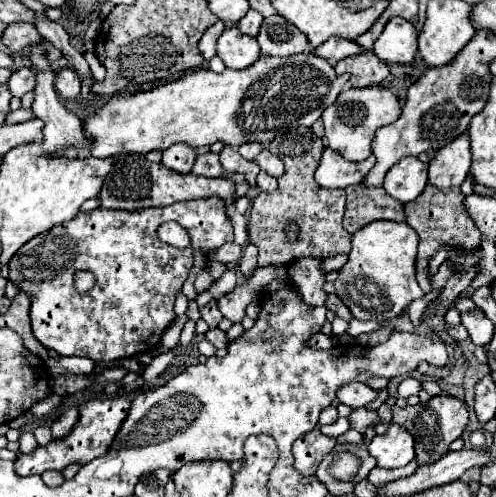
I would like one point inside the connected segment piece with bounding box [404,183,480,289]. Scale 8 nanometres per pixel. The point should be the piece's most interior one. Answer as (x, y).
(438, 216)

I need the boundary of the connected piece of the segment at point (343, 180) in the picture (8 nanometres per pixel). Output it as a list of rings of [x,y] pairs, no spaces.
[[[326,149],[320,167],[316,169],[316,183],[320,183],[326,189],[346,189],[348,185],[358,185],[374,167],[374,163],[374,155],[370,155],[366,161],[352,163],[346,161],[342,155],[336,155],[336,151]]]

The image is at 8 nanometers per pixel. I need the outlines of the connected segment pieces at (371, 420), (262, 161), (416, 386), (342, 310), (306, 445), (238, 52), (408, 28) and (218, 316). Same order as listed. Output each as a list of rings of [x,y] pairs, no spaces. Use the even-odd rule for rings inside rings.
[[[357,408],[352,411],[349,417],[350,427],[357,430],[360,434],[364,434],[368,427],[380,423],[380,415],[376,411],[370,409]]]
[[[264,149],[256,159],[254,159],[254,163],[262,169],[262,171],[266,171],[268,175],[272,175],[272,177],[280,177],[280,175],[284,175],[282,171],[284,171],[284,165],[282,165],[282,161],[276,157],[276,155],[272,155],[268,149]]]
[[[408,377],[404,379],[400,385],[398,385],[398,395],[400,397],[410,397],[410,395],[418,395],[422,391],[422,383],[414,377]]]
[[[328,295],[324,305],[326,305],[326,309],[334,311],[338,317],[342,317],[342,319],[346,319],[346,321],[350,321],[350,319],[352,319],[352,313],[350,313],[350,311],[348,311],[348,307],[340,301],[340,297],[338,297],[338,295]]]
[[[312,429],[304,435],[300,435],[294,445],[294,467],[300,475],[314,475],[324,455],[328,455],[336,445],[334,437],[326,437],[320,433],[320,429]]]
[[[228,27],[218,39],[218,57],[230,69],[246,69],[260,57],[260,47],[254,37],[240,33],[238,27]]]
[[[392,17],[374,43],[374,53],[384,63],[412,63],[418,49],[418,33],[406,19]]]
[[[212,299],[204,309],[200,309],[200,315],[202,315],[202,319],[204,319],[210,327],[216,327],[216,325],[222,321],[222,313],[218,311],[216,299]]]

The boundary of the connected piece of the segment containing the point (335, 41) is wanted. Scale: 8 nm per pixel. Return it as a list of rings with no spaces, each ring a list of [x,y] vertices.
[[[332,37],[326,43],[322,43],[320,47],[312,49],[312,55],[318,55],[318,57],[322,57],[322,59],[326,59],[326,61],[330,61],[334,65],[340,59],[346,59],[350,55],[356,55],[358,51],[360,51],[360,47],[354,41]]]

